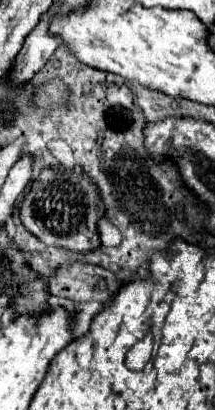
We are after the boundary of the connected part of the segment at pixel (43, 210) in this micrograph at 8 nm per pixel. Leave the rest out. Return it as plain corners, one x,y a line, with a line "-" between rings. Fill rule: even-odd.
47,167
31,181
29,191
19,203
19,219
23,227
49,247
59,247
65,251
87,253
101,247
97,221
105,217
103,199
95,183
73,169

